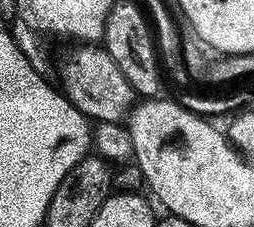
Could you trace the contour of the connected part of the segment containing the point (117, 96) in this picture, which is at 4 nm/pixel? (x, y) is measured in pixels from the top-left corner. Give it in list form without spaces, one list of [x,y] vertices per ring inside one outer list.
[[[83,42],[63,60],[59,68],[61,91],[74,108],[92,122],[123,122],[137,100],[137,93],[121,74],[117,62],[106,48],[95,42]]]

